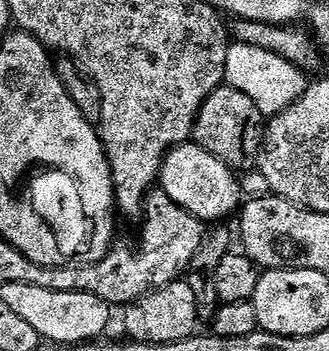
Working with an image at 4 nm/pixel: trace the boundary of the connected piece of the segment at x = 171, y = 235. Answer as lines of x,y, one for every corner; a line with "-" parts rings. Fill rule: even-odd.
153,189
144,200
140,225
140,244
137,247
116,245
105,259
99,259
97,263
65,265
45,270
43,286
53,287
56,291
90,293
109,305
127,305
149,295
151,291
177,282
187,272
190,261
194,261
194,253
198,253
202,245
206,234
205,224
182,209
182,205
170,201
163,189

